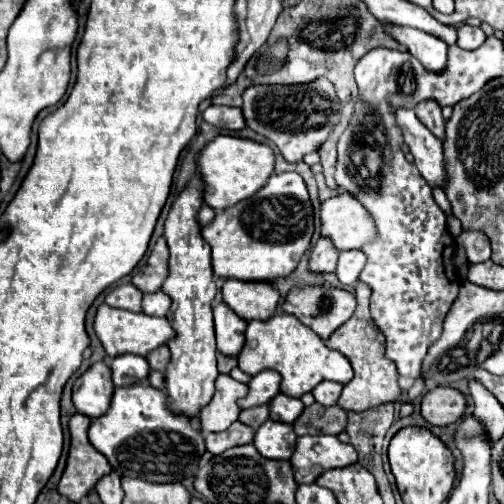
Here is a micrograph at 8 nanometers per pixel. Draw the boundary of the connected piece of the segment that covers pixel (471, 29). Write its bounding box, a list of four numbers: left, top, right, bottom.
[458,24,486,50]

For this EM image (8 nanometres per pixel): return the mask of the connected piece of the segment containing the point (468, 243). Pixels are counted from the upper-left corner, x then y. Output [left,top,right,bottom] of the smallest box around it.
[456,229,490,264]

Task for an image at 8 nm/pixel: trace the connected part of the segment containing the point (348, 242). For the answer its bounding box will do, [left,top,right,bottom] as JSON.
[322,192,376,250]

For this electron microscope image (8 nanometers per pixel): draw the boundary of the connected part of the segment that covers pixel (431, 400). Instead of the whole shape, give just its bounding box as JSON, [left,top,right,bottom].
[422,386,466,426]

